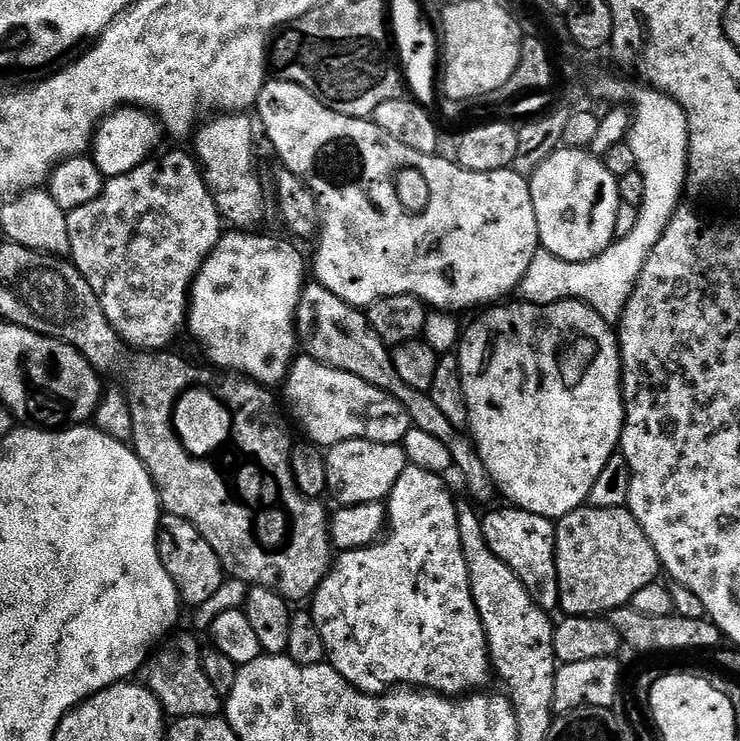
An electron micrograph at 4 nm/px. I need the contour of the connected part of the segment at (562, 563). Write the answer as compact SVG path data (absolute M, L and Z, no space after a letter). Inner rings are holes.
M585 506L575 508L569 516L562 517L556 524L556 565L558 566L558 590L560 591L559 611L564 616L590 616L593 618L599 617L601 614L611 614L618 608L631 605L632 599L638 593L638 590L643 590L646 586L657 583L659 576L656 575L661 575L662 572L660 559L650 542L650 538L646 538L642 526L638 526L638 522L629 514L627 507L598 509Z

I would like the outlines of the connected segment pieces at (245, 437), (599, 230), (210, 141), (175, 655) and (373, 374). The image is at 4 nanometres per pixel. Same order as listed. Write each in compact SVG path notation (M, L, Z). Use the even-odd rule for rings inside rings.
M148 354L136 364L136 369L128 376L128 388L126 387L126 395L128 398L128 405L130 406L130 414L132 415L132 439L130 441L131 447L134 449L137 458L140 459L146 466L146 470L150 474L150 478L154 482L156 487L156 493L160 496L160 503L162 505L163 511L170 516L177 516L182 518L186 522L190 522L198 530L198 534L202 534L202 538L206 538L206 542L210 542L210 546L214 550L214 554L218 554L220 559L220 565L223 566L225 573L233 580L243 580L248 586L255 586L257 588L269 588L272 592L278 593L278 595L284 597L285 600L289 602L295 602L295 600L307 601L309 598L315 596L316 589L319 588L320 583L323 582L325 576L328 575L330 569L334 564L334 547L332 544L331 534L329 532L329 521L330 512L323 508L323 503L320 500L310 500L307 496L301 494L298 490L298 486L294 482L294 474L292 473L292 449L294 447L294 439L288 433L288 428L284 425L285 413L282 411L281 405L278 403L276 405L276 400L271 396L269 389L265 385L258 384L254 380L247 378L241 378L236 374L221 374L219 371L211 370L212 372L203 372L200 368L191 368L186 361L180 356L164 356L168 354Z
M561 146L531 173L530 183L543 251L566 262L590 262L616 240L620 182L606 170L601 157L583 148Z
M248 114L236 115L240 116L220 116L204 129L201 127L194 136L195 155L215 195L221 217L232 226L248 226L244 224L256 224L264 216L264 192L256 177L256 136L252 133L252 120Z
M176 636L173 640L165 639L151 653L142 672L142 680L148 691L156 695L156 701L172 718L215 716L222 708L221 693L217 692L216 687L206 678L200 661L202 647L200 648L199 642L195 640L197 637L192 636Z
M305 283L296 311L296 331L307 355L331 368L346 370L346 374L354 374L362 378L362 382L370 382L370 386L378 386L383 392L388 392L407 410L415 427L432 434L439 442L444 442L447 450L450 450L455 471L460 471L473 501L488 500L494 496L492 475L486 470L476 445L461 429L450 426L446 414L442 414L442 410L434 406L429 393L414 390L406 386L402 378L398 378L388 345L382 342L382 338L378 338L374 326L370 326L367 315L361 309L344 304L342 298L330 294L330 290L326 290L321 284Z

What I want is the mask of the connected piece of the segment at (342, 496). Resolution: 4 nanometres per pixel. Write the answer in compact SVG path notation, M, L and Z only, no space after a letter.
M347 440L327 449L326 478L328 492L337 505L379 504L387 501L398 478L410 467L407 454L399 444L383 444L369 440Z

